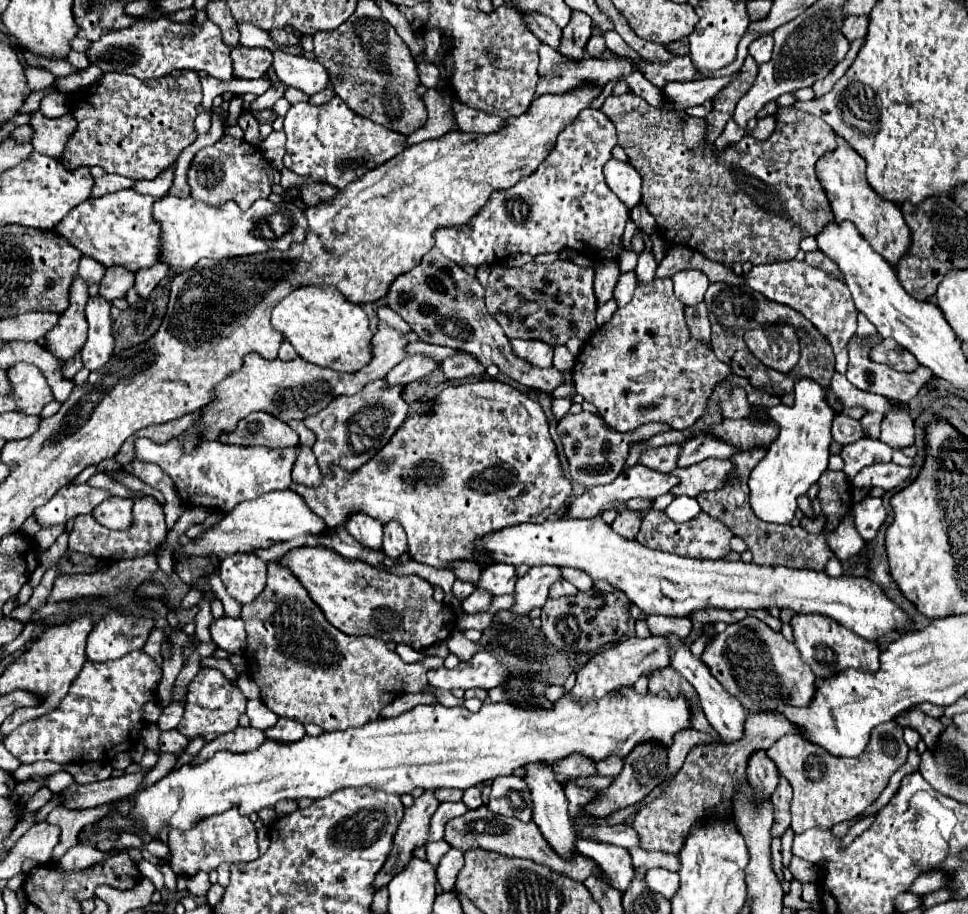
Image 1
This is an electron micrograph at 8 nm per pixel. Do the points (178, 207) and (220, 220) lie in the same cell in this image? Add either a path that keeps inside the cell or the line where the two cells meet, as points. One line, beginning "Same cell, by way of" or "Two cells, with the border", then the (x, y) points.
Same cell, by way of (199, 220)

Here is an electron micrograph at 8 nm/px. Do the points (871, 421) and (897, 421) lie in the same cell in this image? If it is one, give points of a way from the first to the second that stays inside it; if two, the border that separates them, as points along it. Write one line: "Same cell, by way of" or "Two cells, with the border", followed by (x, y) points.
Two cells, with the border (879, 439), (884, 415)

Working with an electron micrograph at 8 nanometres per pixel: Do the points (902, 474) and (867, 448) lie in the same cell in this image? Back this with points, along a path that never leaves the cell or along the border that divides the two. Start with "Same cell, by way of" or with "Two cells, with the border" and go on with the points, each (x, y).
Two cells, with the border (852, 481), (855, 479), (855, 476), (857, 476), (857, 474), (859, 474), (859, 472), (863, 470), (863, 468), (875, 464), (892, 462)

